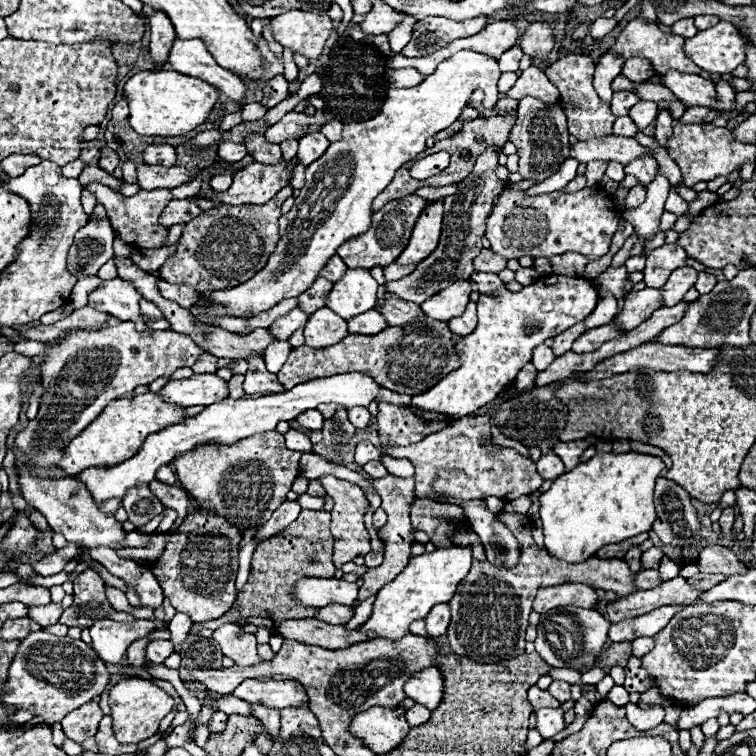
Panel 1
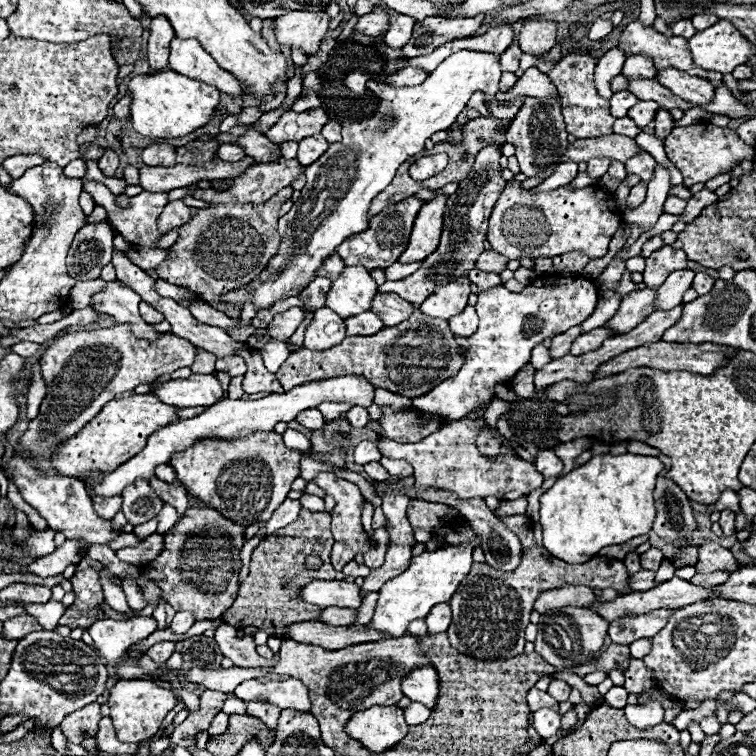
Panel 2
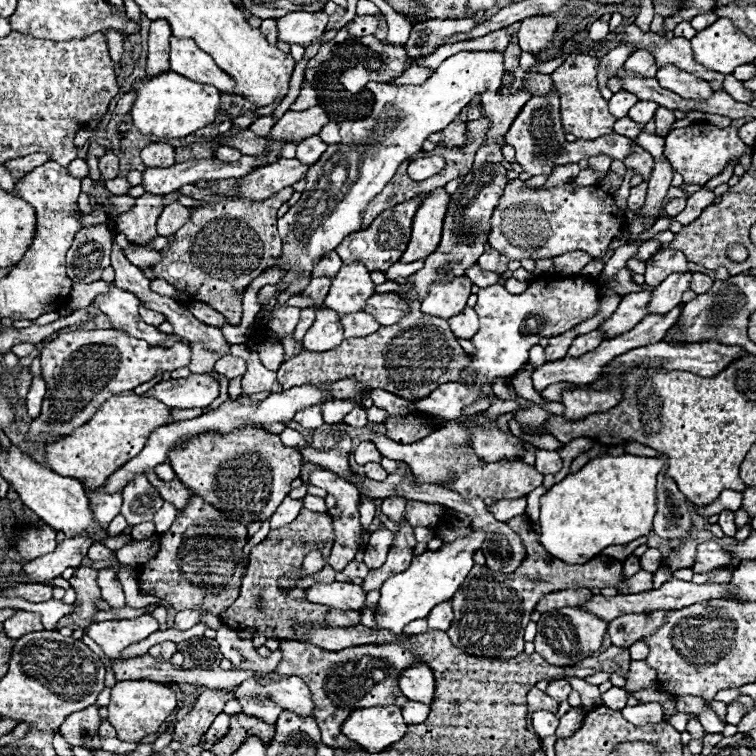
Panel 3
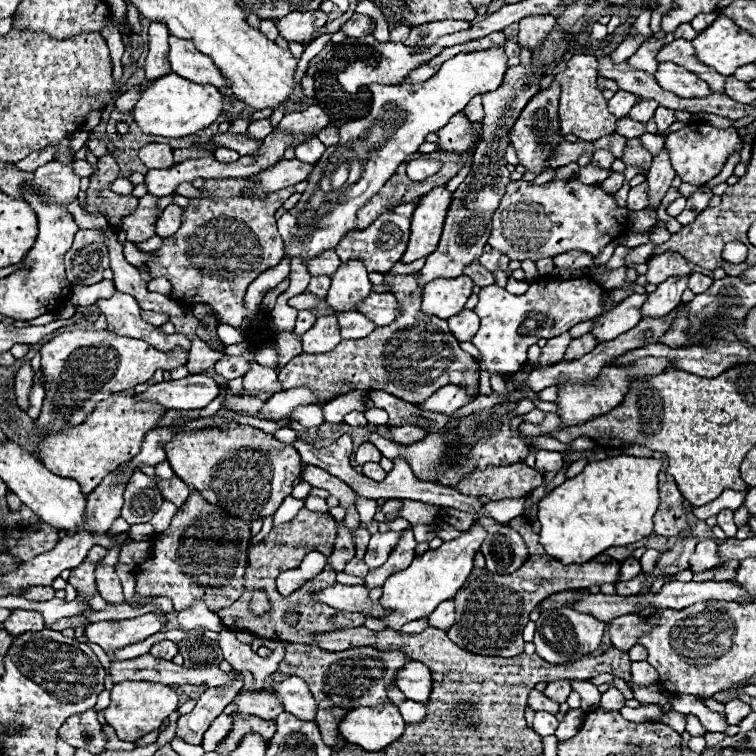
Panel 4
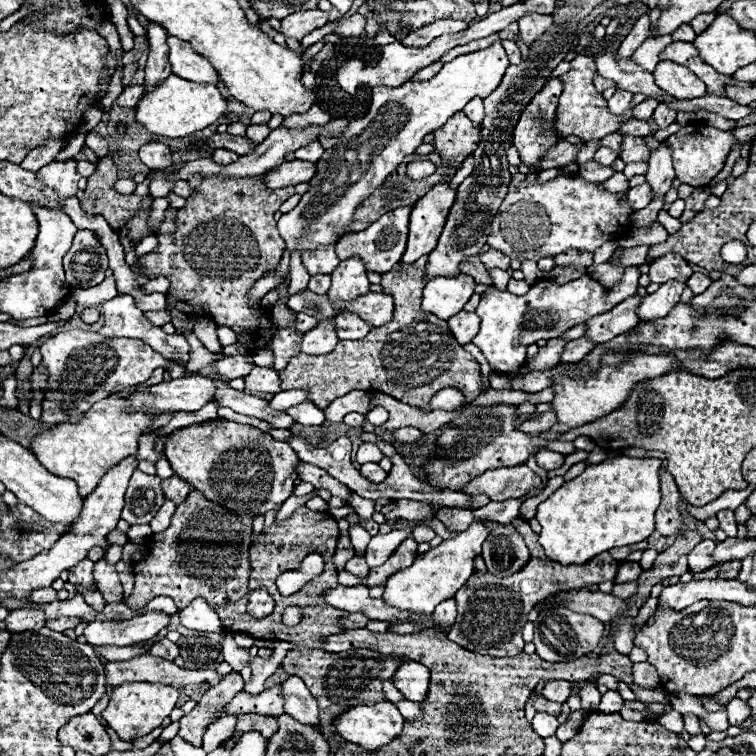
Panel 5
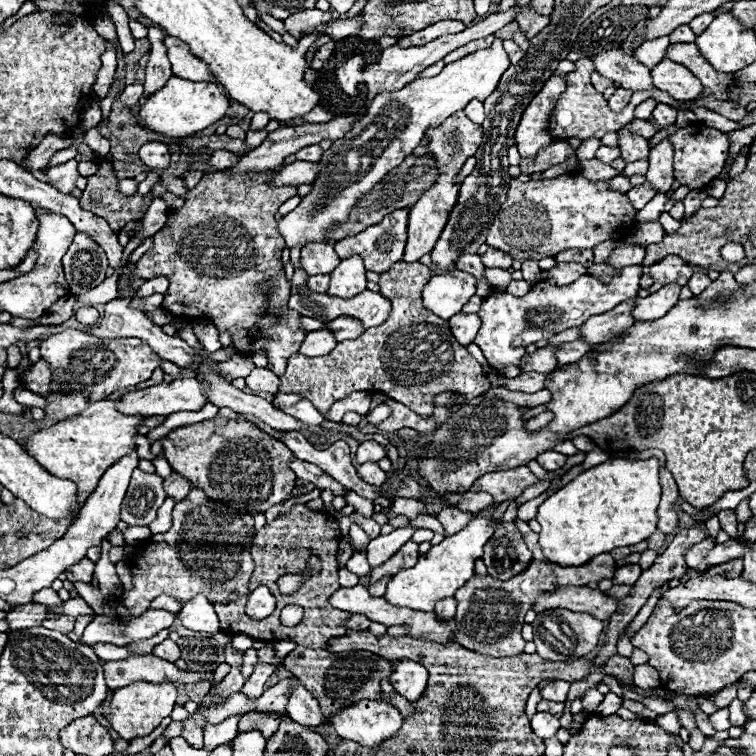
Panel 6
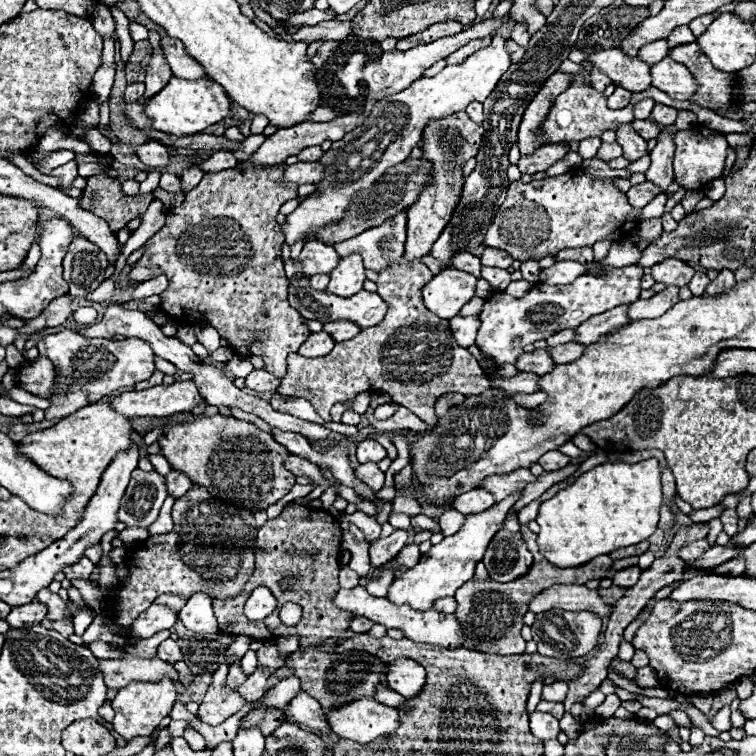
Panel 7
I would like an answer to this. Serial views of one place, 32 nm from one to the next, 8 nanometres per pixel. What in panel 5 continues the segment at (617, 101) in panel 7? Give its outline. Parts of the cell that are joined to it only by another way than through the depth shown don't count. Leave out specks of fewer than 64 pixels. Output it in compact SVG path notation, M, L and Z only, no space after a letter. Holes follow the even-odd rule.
M616 90L616 94L608 100L608 108L614 114L622 114L630 106L630 102L632 102L632 94L628 94L626 90Z

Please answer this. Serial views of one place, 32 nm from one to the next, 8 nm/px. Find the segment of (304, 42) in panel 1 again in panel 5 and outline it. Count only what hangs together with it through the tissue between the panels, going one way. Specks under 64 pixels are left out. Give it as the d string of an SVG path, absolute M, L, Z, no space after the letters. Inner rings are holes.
M304 10L282 18L282 34L302 40L316 28L322 28L328 22L328 12L322 10Z

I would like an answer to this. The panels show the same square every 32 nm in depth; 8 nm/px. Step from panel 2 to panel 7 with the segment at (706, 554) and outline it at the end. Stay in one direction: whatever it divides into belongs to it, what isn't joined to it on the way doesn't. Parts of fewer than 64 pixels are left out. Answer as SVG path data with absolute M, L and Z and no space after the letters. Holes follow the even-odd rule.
M700 540L700 542L690 542L688 546L682 546L678 554L680 554L680 558L684 558L686 562L694 562L694 560L698 560L708 548L710 548L708 542L706 542L706 540Z

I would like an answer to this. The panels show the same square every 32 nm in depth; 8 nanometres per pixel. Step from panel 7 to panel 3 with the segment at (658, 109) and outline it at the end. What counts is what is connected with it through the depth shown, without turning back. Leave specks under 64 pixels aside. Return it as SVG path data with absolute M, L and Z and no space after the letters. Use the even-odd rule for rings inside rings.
M660 106L660 110L656 110L656 116L654 116L654 122L656 122L656 134L658 136L666 136L670 132L670 126L676 122L672 110L664 110Z

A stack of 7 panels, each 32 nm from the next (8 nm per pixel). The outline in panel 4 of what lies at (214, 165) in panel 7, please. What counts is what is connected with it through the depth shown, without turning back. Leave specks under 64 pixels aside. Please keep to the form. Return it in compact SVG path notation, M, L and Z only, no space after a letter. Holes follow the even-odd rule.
M216 148L216 150L214 150L214 158L216 158L218 162L222 162L222 164L228 164L228 162L236 162L236 160L240 158L240 154L238 154L238 152L232 152L232 150L228 150L228 148Z

